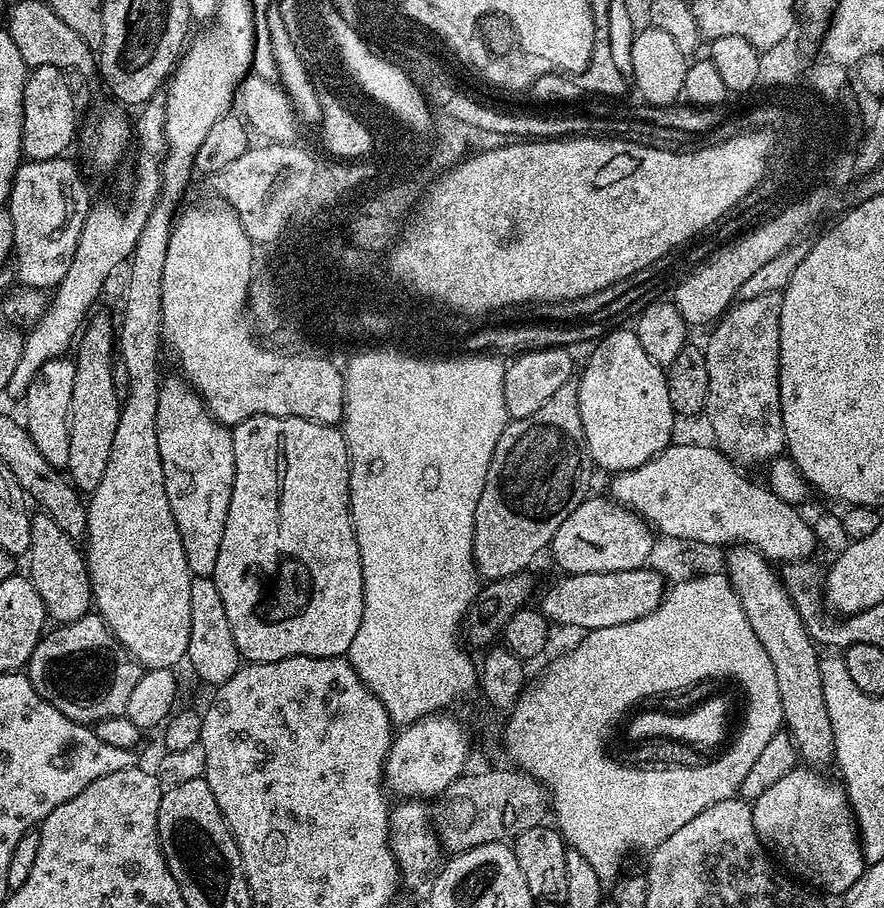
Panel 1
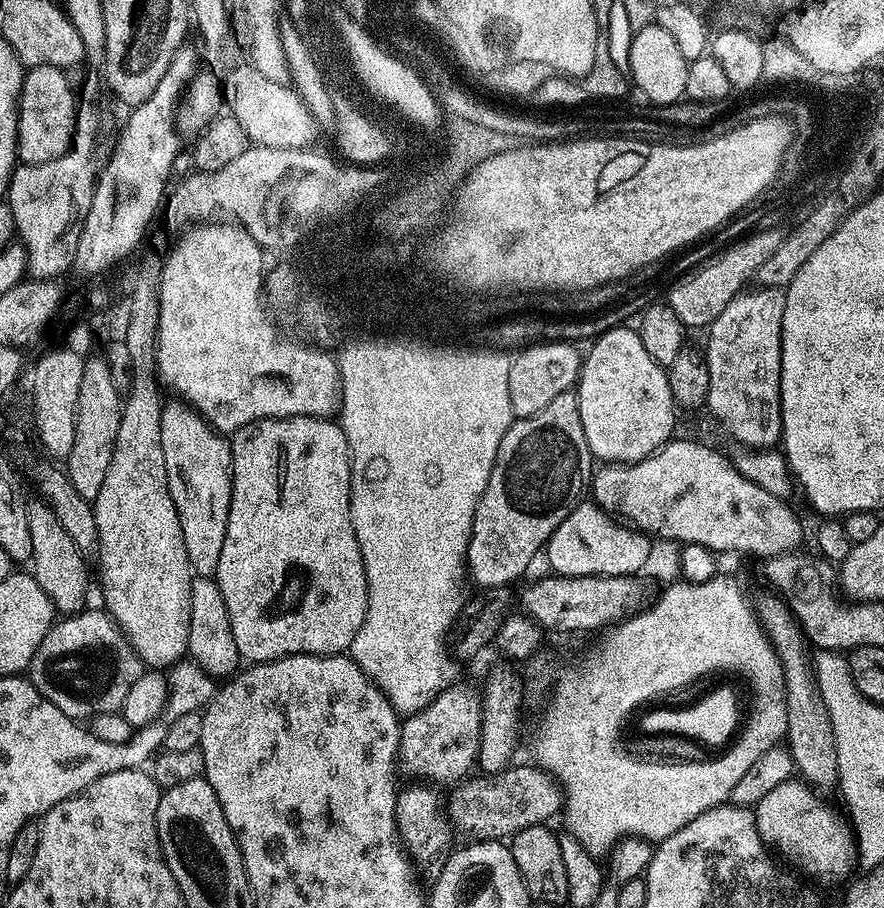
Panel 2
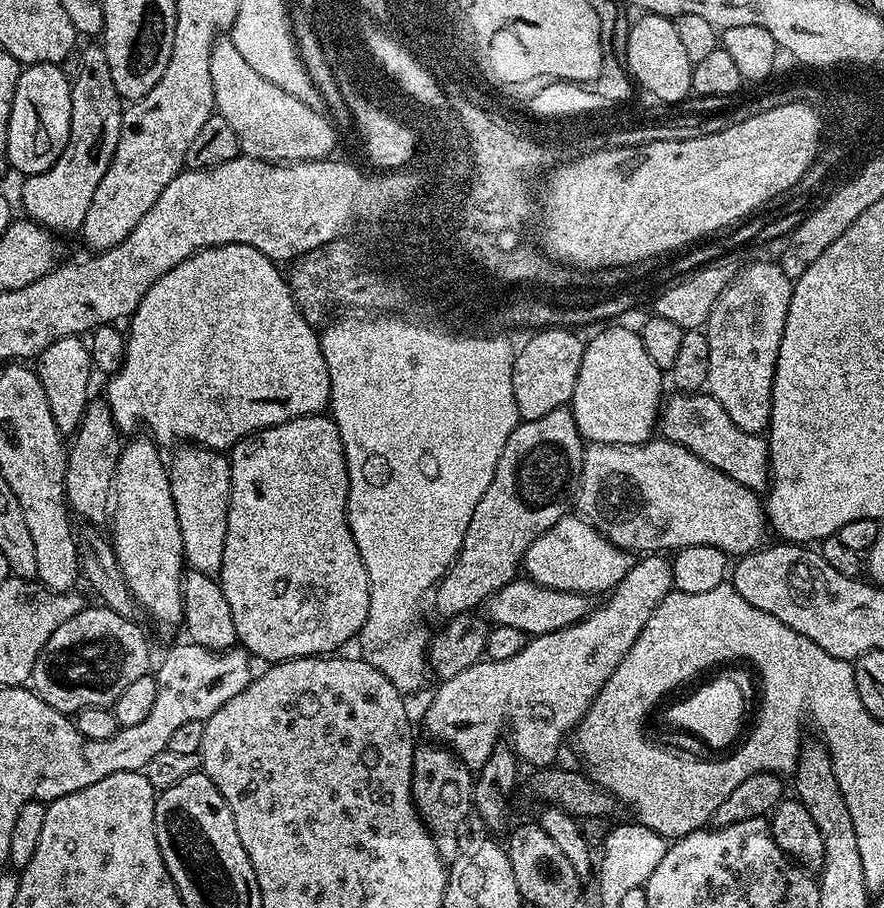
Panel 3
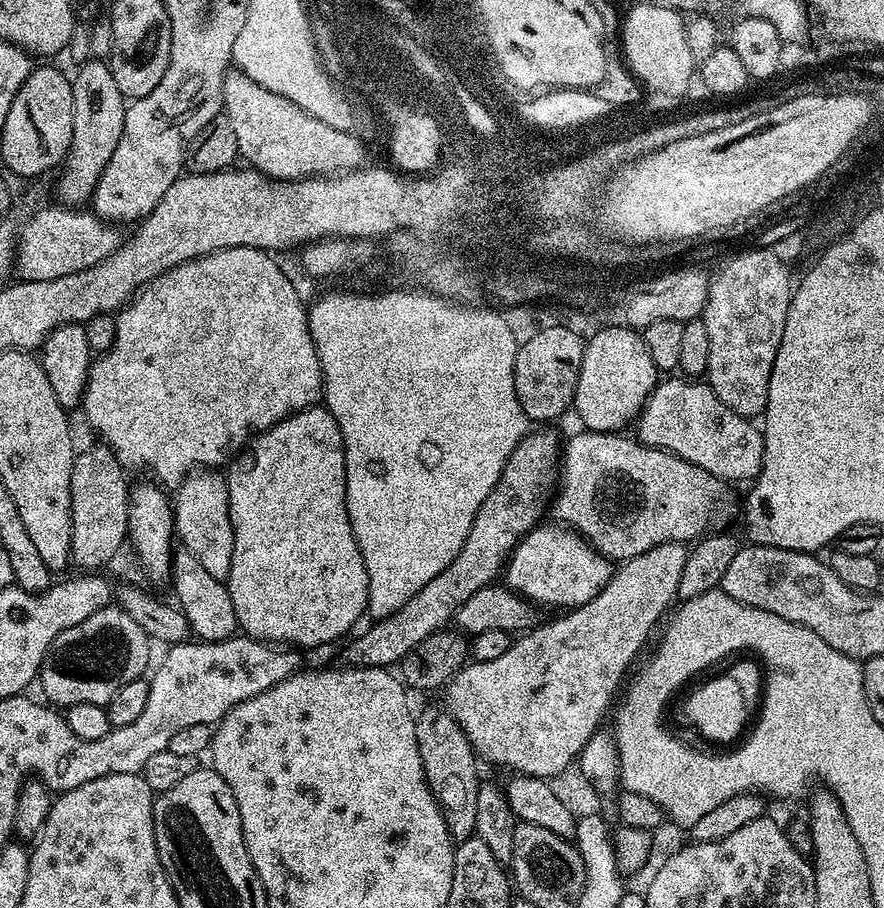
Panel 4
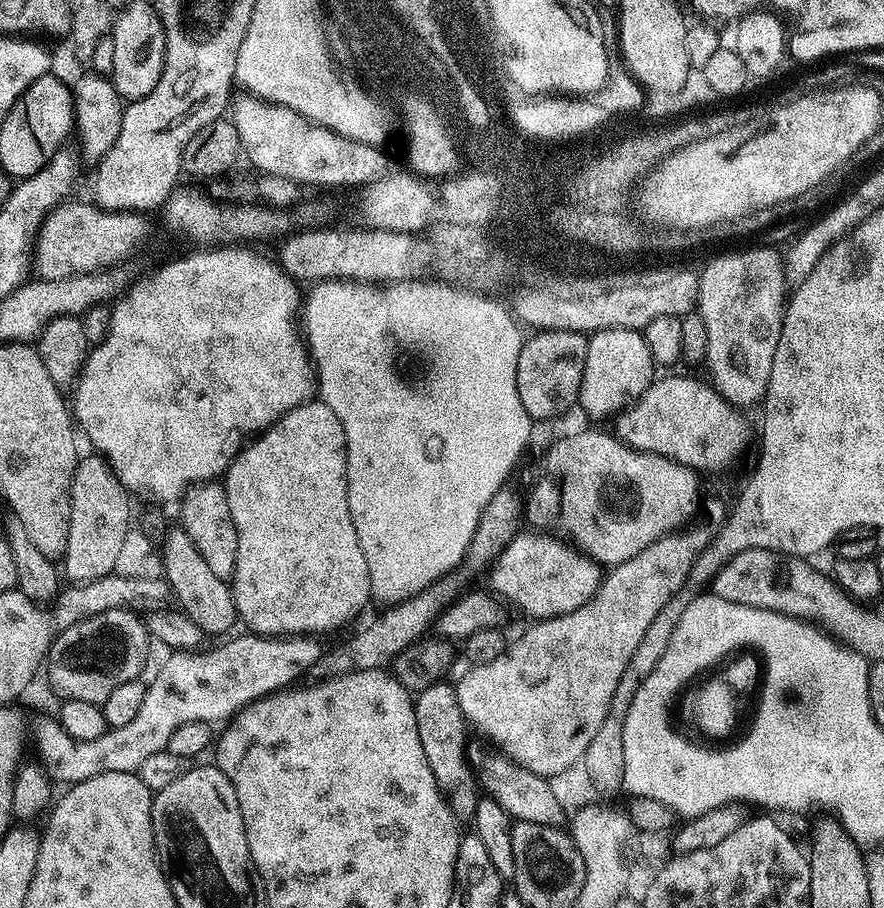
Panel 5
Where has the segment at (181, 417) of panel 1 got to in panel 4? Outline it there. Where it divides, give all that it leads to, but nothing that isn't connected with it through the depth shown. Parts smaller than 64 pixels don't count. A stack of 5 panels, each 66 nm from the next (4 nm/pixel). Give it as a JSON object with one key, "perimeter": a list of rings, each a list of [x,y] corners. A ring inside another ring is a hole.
{"perimeter":[[[193,471],[174,492],[174,532],[185,551],[194,554],[198,562],[219,580],[227,581],[230,574],[230,560],[234,558],[234,530],[230,518],[230,498],[228,497],[228,481],[219,471]]]}

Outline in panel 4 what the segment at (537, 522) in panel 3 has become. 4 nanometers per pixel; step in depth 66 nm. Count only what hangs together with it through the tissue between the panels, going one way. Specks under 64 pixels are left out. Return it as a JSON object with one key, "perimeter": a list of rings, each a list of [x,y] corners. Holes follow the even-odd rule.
{"perimeter":[[[532,430],[520,439],[494,490],[490,490],[486,502],[482,502],[470,526],[470,534],[466,534],[462,550],[458,550],[442,574],[430,578],[430,582],[426,582],[426,586],[422,586],[422,590],[411,596],[400,609],[382,620],[369,623],[369,628],[348,648],[348,656],[352,659],[349,661],[353,665],[362,668],[399,665],[402,657],[410,655],[428,635],[449,625],[470,594],[478,594],[480,588],[489,587],[495,581],[492,579],[505,571],[508,557],[518,547],[522,537],[541,523],[540,515],[548,504],[548,495],[551,492],[553,495],[557,487],[562,440],[555,434]]]}

